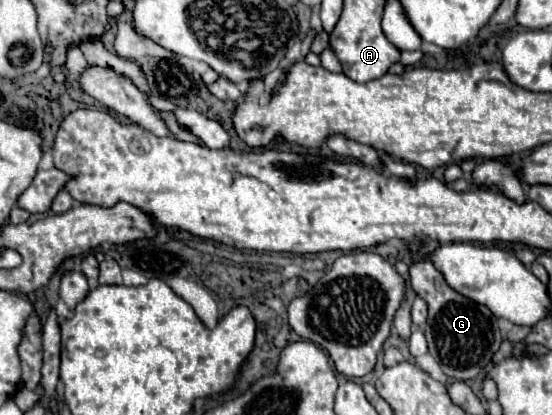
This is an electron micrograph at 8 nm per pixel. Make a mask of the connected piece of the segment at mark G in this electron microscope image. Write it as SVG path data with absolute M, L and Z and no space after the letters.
M418 258L410 264L410 282L414 292L428 304L428 322L424 326L424 334L430 354L440 364L442 372L454 380L470 380L480 376L502 342L498 320L494 340L494 314L486 306L480 306L452 290L446 284L444 274L428 258Z

